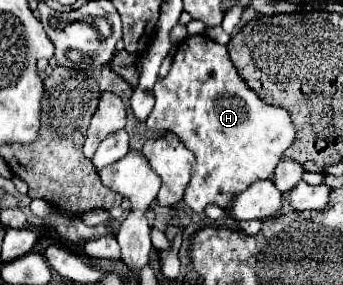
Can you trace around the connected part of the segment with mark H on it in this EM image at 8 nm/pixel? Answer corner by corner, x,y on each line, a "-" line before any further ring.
196,35
180,43
170,73
154,85
154,97
156,105
146,125
176,133
196,155
192,181
182,199
194,213
202,213
208,205
226,209
234,195
248,189
250,183
272,179
282,153
296,137
292,117
286,109
266,105
238,77
228,49
206,35

